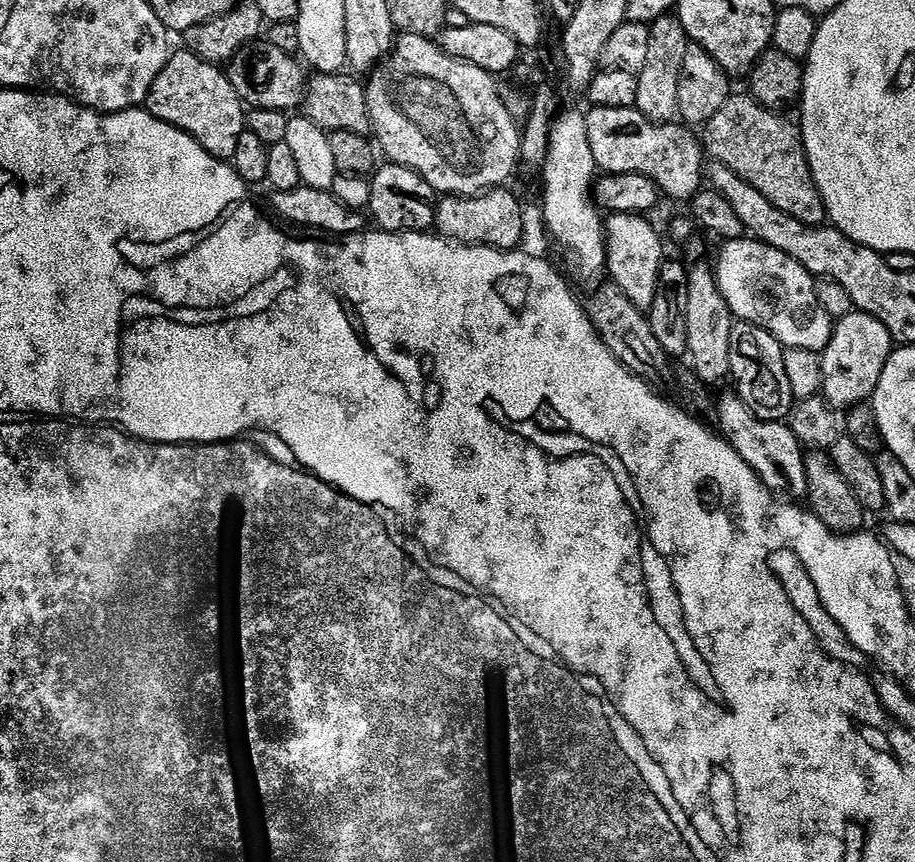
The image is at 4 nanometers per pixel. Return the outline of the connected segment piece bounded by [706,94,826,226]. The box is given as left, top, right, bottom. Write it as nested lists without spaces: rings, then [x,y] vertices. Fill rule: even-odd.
[[[733,95],[706,125],[706,148],[713,161],[734,170],[754,190],[766,194],[778,210],[798,218],[803,224],[823,225],[824,199],[812,177],[803,135],[779,111],[766,108],[751,95]],[[713,156],[713,157],[712,157]]]

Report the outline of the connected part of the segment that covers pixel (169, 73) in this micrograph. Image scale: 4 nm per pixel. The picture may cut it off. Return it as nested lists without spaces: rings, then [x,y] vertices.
[[[180,50],[180,53],[169,55],[162,74],[154,82],[146,101],[146,110],[150,115],[157,116],[162,122],[181,128],[186,134],[190,134],[209,152],[219,160],[228,162],[233,159],[235,150],[238,149],[238,140],[246,131],[246,105],[239,94],[234,90],[231,79],[224,76],[219,67],[207,64],[202,58],[195,56],[193,52]]]

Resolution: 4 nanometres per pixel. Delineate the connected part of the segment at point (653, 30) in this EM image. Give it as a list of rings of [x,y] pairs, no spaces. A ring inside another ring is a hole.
[[[665,14],[652,23],[648,37],[650,46],[646,66],[638,74],[640,81],[636,107],[647,120],[653,120],[655,124],[671,124],[677,119],[680,111],[678,106],[680,71],[684,65],[684,59],[690,54],[690,41],[682,22],[672,14]]]

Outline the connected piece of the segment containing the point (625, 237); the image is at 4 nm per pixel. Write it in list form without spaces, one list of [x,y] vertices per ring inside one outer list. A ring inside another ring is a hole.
[[[620,213],[609,215],[606,220],[608,234],[607,275],[617,289],[634,302],[634,306],[645,310],[651,309],[655,296],[660,292],[660,271],[666,261],[664,244],[660,241],[660,232],[648,221],[647,215]]]

